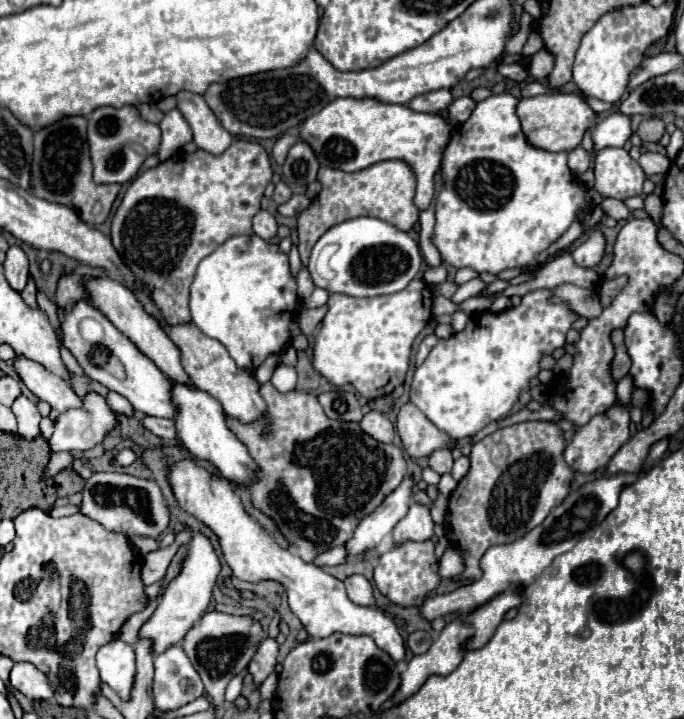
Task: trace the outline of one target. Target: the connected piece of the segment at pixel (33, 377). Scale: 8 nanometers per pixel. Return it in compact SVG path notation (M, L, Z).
M17 356L13 366L15 366L15 372L19 374L19 378L23 380L23 384L39 400L49 402L57 412L65 412L65 408L75 408L77 404L81 404L79 396L71 388L71 384L65 382L61 376L49 372L41 364L37 364L25 356Z

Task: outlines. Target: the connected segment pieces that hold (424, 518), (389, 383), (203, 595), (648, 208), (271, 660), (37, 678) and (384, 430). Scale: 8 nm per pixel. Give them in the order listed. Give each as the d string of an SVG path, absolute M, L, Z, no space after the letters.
M411 504L407 516L393 528L393 546L403 542L425 542L433 536L433 520L429 508L423 504Z
M415 278L409 288L393 296L353 298L335 292L327 304L329 312L313 344L313 368L335 386L353 384L365 398L379 398L401 386L409 370L411 346L431 318L431 288Z
M201 532L193 536L189 542L187 556L183 558L181 572L169 582L167 590L161 594L161 602L153 616L143 624L139 636L153 640L153 654L161 654L165 648L175 646L183 640L185 632L199 620L199 616L207 610L213 594L213 586L217 582L217 576L221 572L221 562L209 542L209 538Z
M649 194L647 198L645 198L645 212L655 220L655 224L659 224L659 214L661 214L661 206L663 206L663 202L661 202L661 198L659 196L655 196L655 194Z
M267 638L267 640L259 646L257 654L255 654L253 660L249 662L249 672L253 674L255 682L261 684L261 682L275 670L277 650L279 650L279 644L277 644L275 638Z
M17 662L11 668L9 684L29 700L49 700L49 698L53 698L53 690L49 688L49 682L29 662Z
M371 410L369 414L363 416L361 428L363 428L363 432L367 432L369 436L373 436L379 442L391 442L393 434L395 434L395 426L391 424L391 420L377 410Z

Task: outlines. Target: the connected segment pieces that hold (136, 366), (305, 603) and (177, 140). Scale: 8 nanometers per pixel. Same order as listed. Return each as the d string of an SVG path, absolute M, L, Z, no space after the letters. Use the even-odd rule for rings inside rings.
M77 300L75 306L71 310L65 310L65 308L59 308L57 306L57 316L59 316L59 322L61 322L61 340L63 340L63 346L77 358L77 364L83 368L83 372L101 382L103 386L107 386L109 390L115 390L119 394L123 394L137 412L143 412L143 414L149 414L149 416L159 416L159 418L173 418L175 416L175 408L171 404L171 382L163 376L163 372L145 356L137 350L137 346L127 338L123 336L97 308L93 308L89 302L85 300ZM83 318L93 318L97 320L101 326L103 326L103 340L99 344L91 344L87 342L81 332L79 332L79 324ZM111 360L117 360L123 370L125 370L125 378L117 378L109 372L109 362Z
M191 460L177 462L177 466L171 470L169 482L173 486L173 494L179 506L197 516L219 536L223 556L233 570L233 576L247 582L261 582L261 580L281 582L287 590L291 610L303 622L311 638L325 638L335 632L353 636L371 636L375 644L393 658L393 662L405 660L405 642L393 618L389 618L375 606L353 604L341 580L329 576L315 564L303 562L291 550L279 548L277 542L253 518L247 516L247 512L241 506L241 500L235 496L229 482L211 476L207 470L199 468Z
M173 108L171 112L165 114L159 128L163 132L159 152L157 152L161 162L165 162L169 156L173 156L177 150L181 150L187 142L191 142L191 128L177 108Z

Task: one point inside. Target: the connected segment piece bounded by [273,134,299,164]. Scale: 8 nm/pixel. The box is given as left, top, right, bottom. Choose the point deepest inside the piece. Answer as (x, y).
(282, 146)

